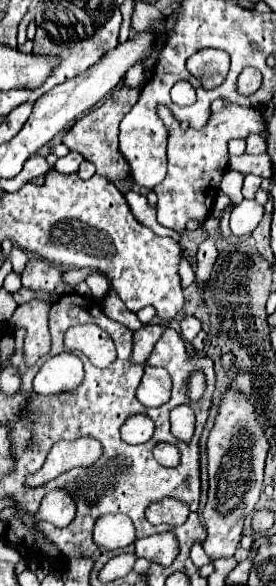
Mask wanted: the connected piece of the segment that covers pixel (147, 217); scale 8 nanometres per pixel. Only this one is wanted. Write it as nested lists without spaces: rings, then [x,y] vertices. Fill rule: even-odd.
[[[130,197],[126,200],[131,208],[131,212],[141,224],[147,226],[159,236],[169,236],[181,244],[181,237],[178,232],[161,226],[157,221],[157,209],[153,208],[146,197],[133,197],[130,205]]]

